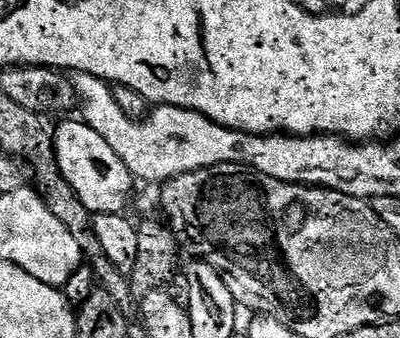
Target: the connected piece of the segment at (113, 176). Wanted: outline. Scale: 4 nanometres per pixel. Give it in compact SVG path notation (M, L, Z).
M75 118L76 120L69 119L62 121L67 121L67 123L60 124L58 131L53 132L54 152L58 158L60 173L66 178L68 185L72 185L72 189L76 189L78 199L84 201L86 208L94 215L123 214L127 210L125 207L129 205L130 198L134 195L134 186L136 186L136 180L130 174L128 165L124 165L124 161L120 161L120 157L116 157L112 145L108 145L108 141L104 141L104 137L100 137L100 133L96 133L96 129L92 129L85 121L79 121L77 118Z

